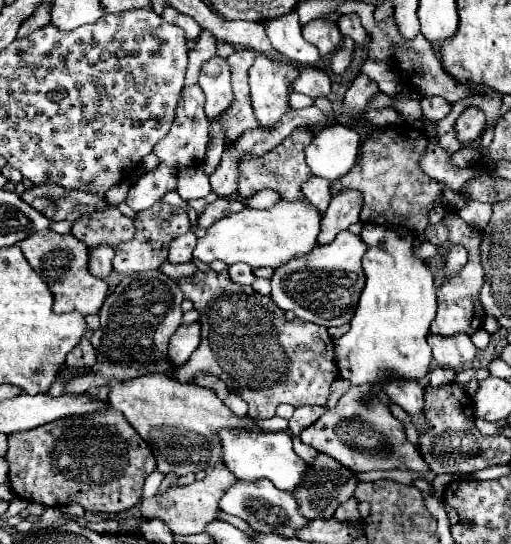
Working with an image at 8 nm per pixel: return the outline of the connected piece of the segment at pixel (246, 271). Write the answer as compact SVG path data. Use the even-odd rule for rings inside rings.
M235 263L229 267L229 277L231 281L239 283L239 285L251 285L253 283L253 273L251 273L251 267L249 265L243 265L243 263Z

